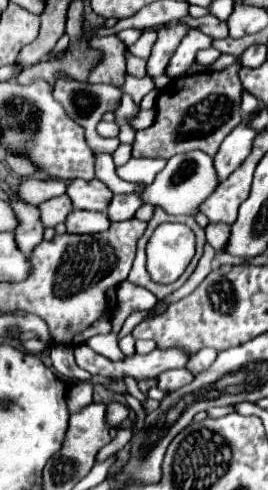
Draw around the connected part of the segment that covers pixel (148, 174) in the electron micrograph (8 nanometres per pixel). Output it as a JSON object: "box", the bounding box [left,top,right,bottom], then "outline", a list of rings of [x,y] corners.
{"box":[116,159,166,185],"outline":[[[130,159],[126,165],[122,165],[122,167],[116,167],[116,175],[118,177],[122,177],[122,179],[126,179],[126,181],[142,181],[142,183],[146,183],[146,185],[150,185],[156,177],[156,173],[160,173],[160,169],[166,165],[166,161],[164,159]]]}

